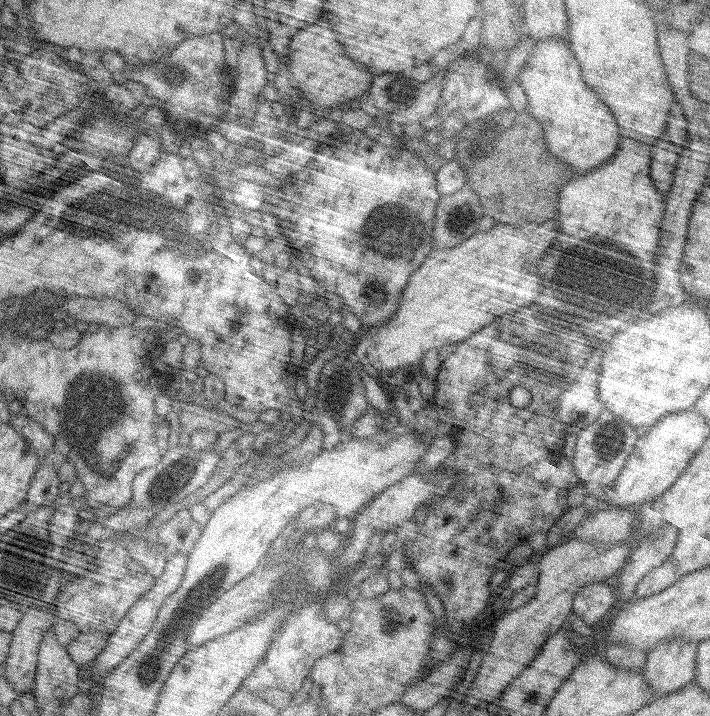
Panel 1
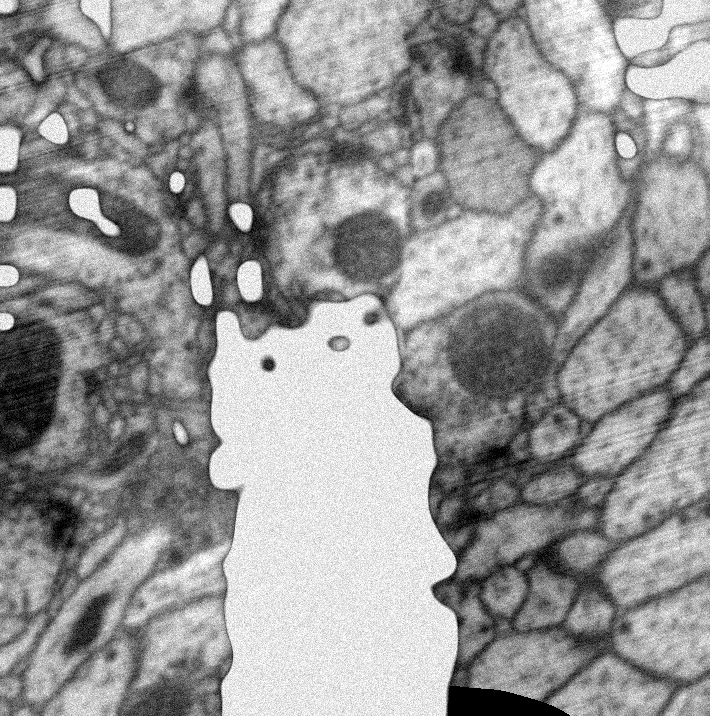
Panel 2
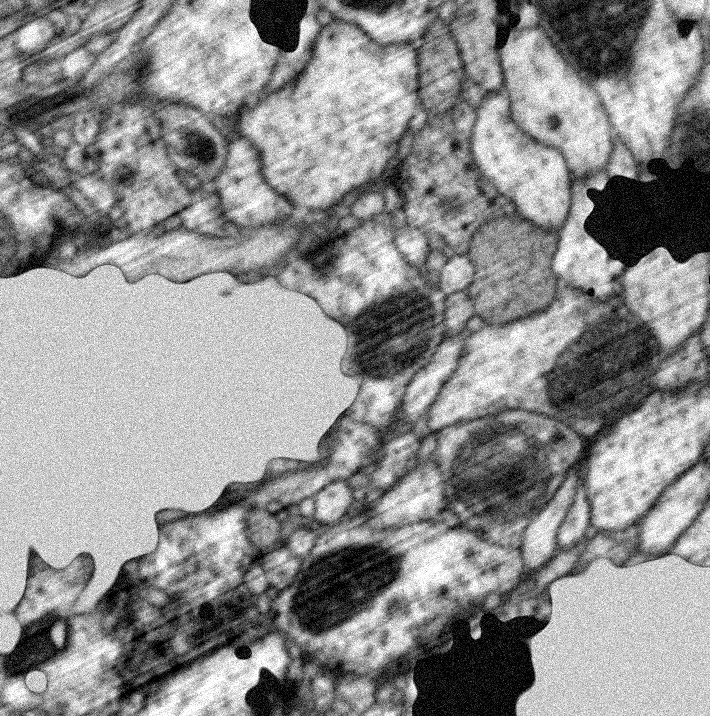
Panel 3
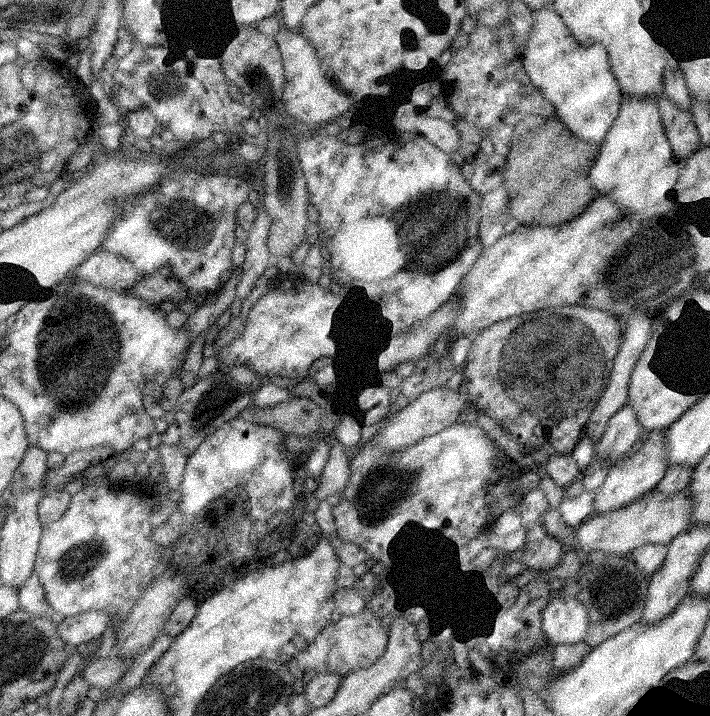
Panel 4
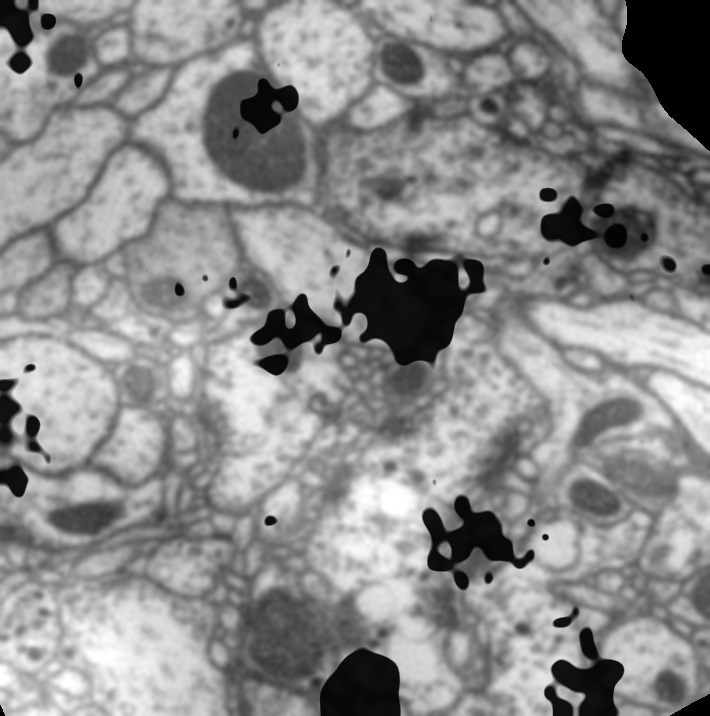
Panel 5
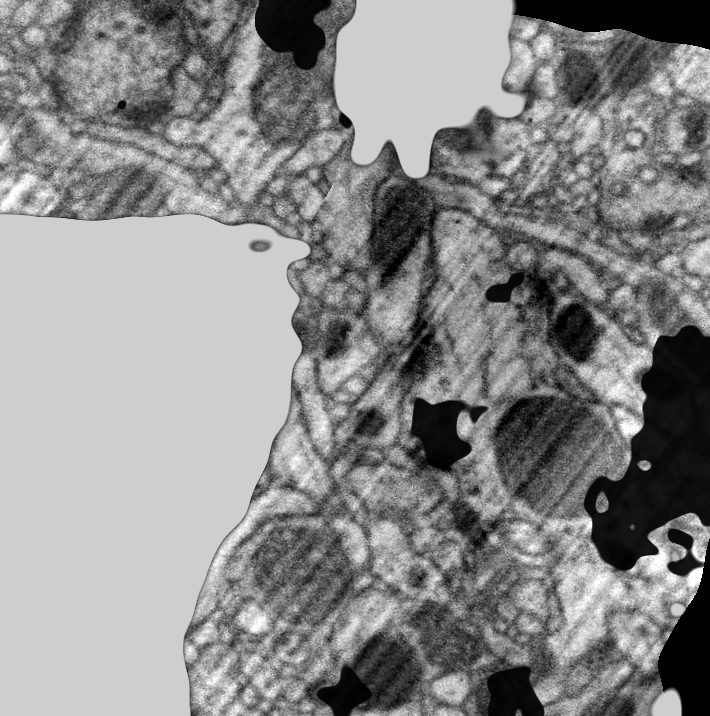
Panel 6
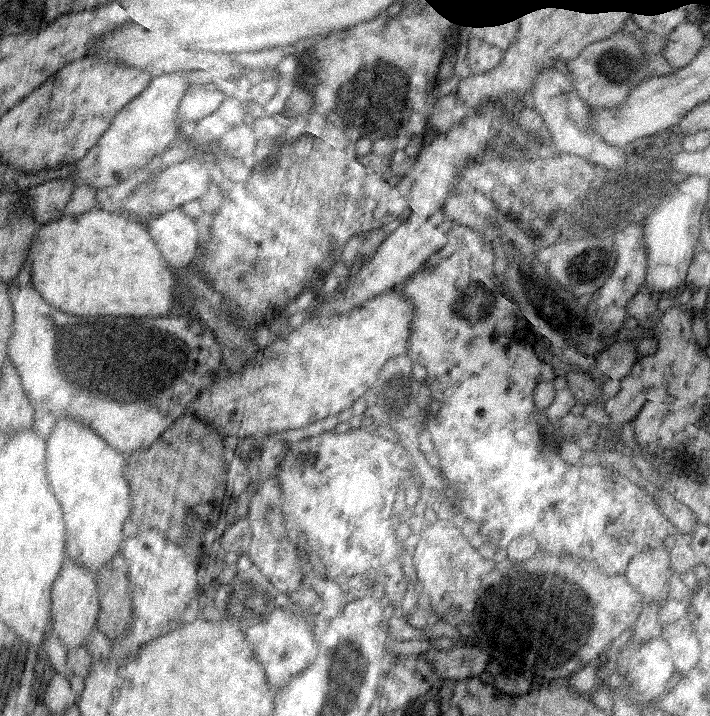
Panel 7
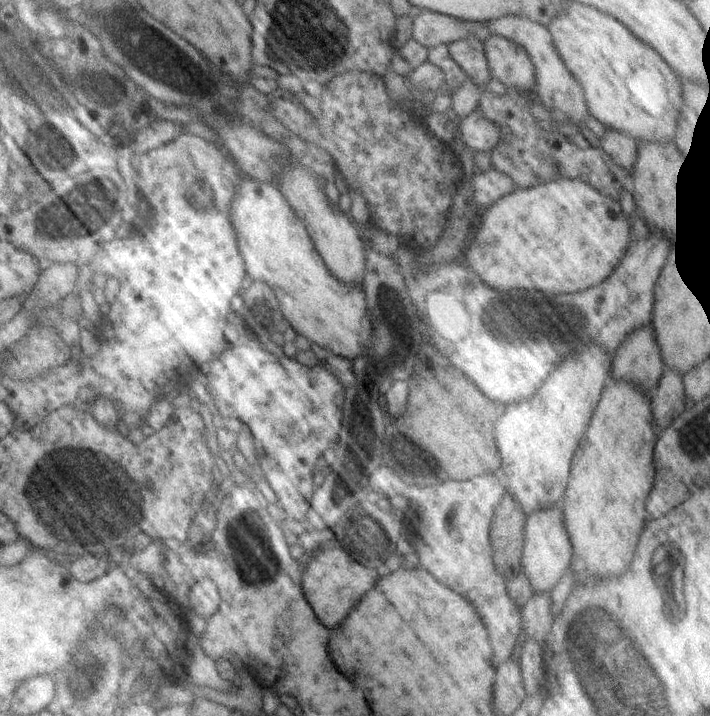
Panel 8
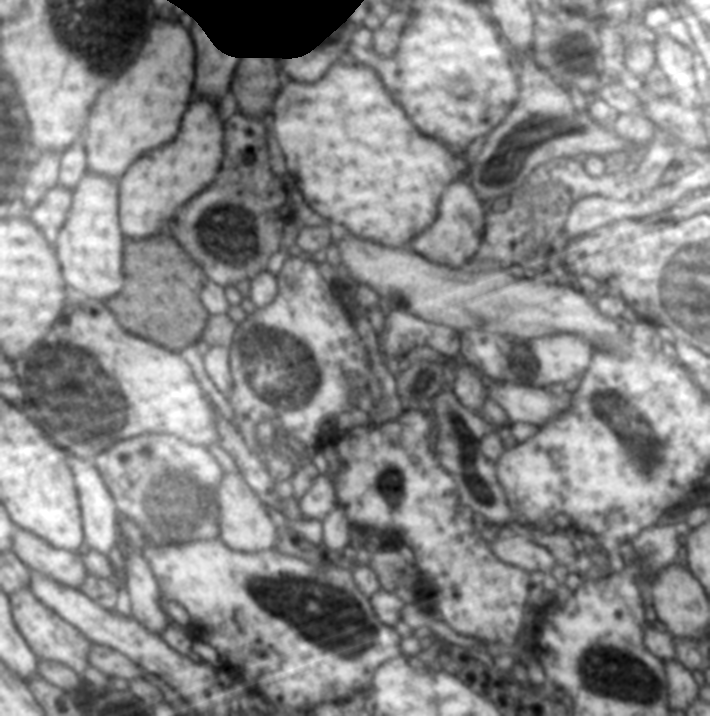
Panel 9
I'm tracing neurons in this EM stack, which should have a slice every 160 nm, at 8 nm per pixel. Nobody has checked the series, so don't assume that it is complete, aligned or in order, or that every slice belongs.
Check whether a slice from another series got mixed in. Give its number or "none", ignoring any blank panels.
6

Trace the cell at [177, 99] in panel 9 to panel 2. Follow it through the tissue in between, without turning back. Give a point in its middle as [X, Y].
[574, 33]

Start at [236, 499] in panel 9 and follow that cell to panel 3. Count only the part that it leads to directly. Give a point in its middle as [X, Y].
[419, 495]

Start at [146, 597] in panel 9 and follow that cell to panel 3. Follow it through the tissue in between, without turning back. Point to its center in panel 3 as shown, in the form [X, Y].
[539, 544]

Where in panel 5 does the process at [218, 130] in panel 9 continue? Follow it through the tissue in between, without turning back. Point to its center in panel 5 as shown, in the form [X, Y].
[120, 207]

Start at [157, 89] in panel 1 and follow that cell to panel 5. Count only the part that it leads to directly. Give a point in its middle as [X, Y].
[191, 569]

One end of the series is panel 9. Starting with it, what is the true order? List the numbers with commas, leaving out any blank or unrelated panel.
9, 3, 4, 2, 1, 5, 7, 8

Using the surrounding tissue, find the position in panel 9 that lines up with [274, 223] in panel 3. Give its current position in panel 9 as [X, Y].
[407, 259]

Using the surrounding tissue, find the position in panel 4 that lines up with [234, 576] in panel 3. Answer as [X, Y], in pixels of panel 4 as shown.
[287, 478]

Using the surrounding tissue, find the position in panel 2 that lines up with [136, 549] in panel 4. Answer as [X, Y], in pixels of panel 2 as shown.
[77, 551]

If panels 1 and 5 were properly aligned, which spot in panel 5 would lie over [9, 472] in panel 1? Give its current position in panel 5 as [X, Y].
[631, 640]

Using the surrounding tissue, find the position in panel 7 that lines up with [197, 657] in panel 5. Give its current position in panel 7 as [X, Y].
[510, 706]

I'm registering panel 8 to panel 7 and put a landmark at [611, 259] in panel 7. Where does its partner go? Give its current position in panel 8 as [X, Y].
[41, 147]

